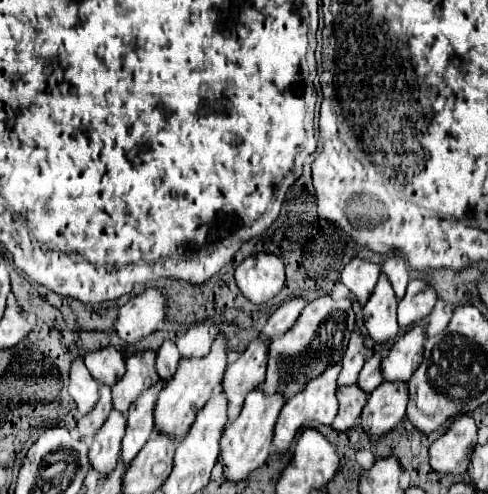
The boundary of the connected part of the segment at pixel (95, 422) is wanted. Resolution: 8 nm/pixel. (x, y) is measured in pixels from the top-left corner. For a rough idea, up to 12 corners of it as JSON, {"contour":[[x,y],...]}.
{"contour":[[100,385],[100,399],[78,419],[82,437],[94,435],[112,411],[110,387]]}

